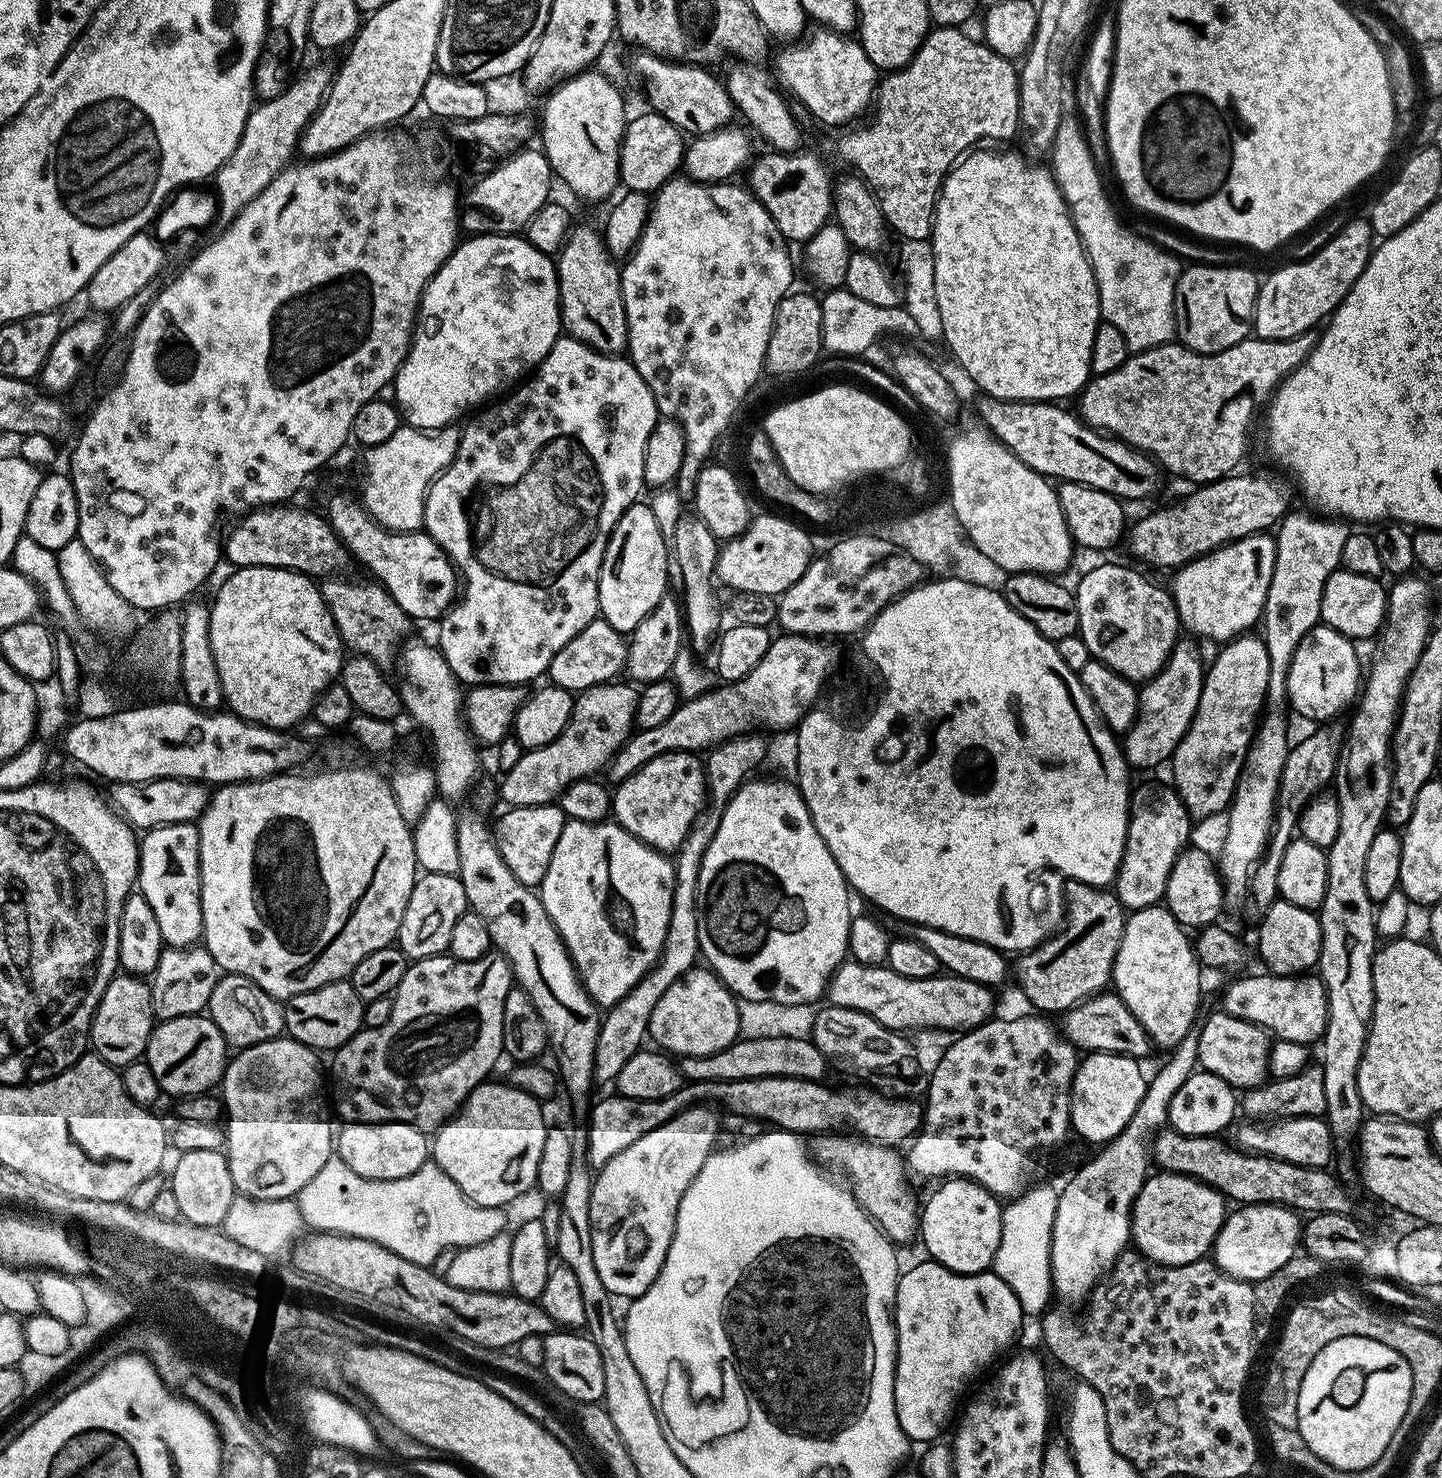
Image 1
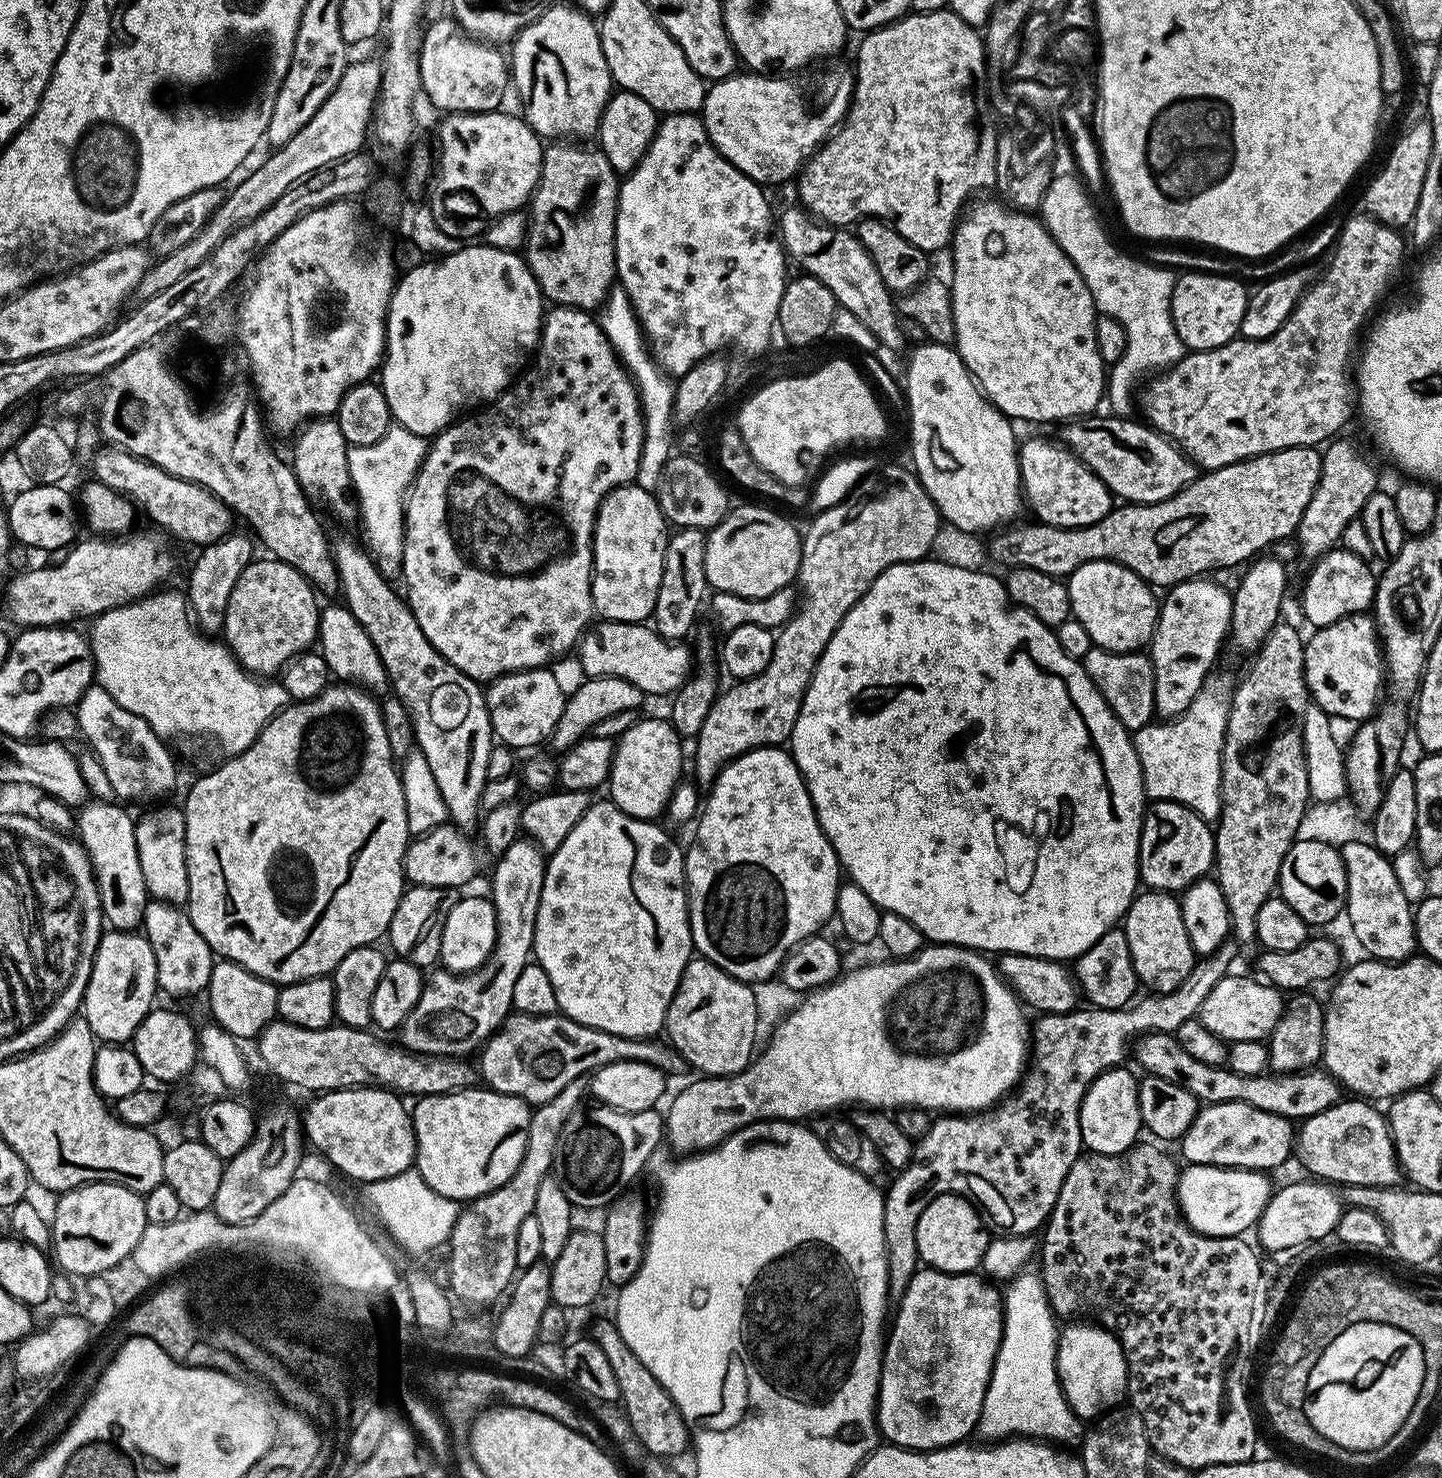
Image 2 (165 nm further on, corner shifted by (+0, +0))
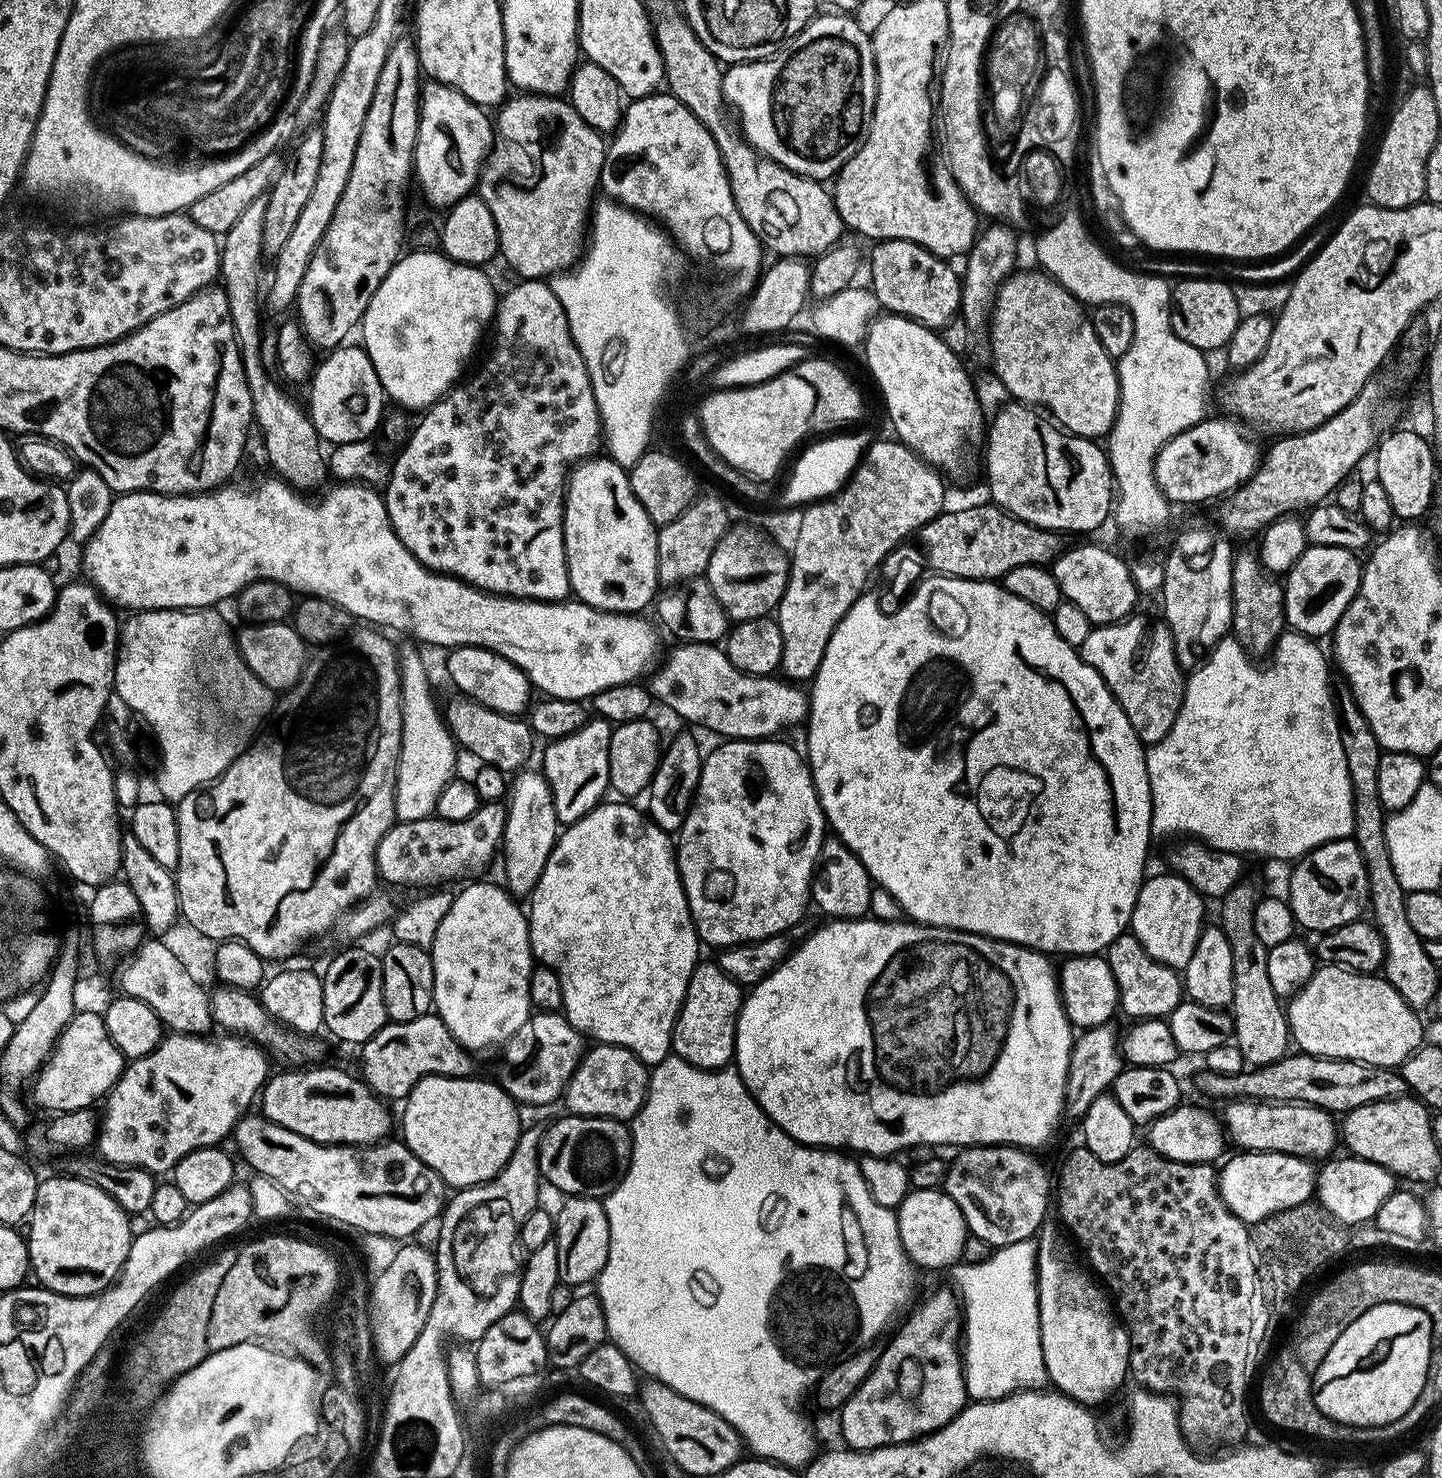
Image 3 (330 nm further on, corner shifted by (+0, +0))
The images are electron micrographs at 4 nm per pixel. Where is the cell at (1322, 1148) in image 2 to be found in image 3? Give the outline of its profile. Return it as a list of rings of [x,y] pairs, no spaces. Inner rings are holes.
[[[1234,1100],[1223,1105],[1222,1124],[1229,1141],[1245,1152],[1277,1152],[1303,1156],[1313,1162],[1331,1157],[1338,1148],[1338,1124],[1333,1113],[1313,1104],[1295,1102],[1261,1102],[1259,1100]]]

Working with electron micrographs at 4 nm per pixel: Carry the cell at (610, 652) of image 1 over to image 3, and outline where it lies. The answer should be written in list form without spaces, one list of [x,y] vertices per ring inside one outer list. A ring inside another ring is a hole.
[[[684,642],[676,647],[680,648],[673,650],[672,657],[669,658],[668,665],[666,665],[664,668],[664,680],[670,687],[672,687],[672,696],[666,697],[664,704],[670,711],[677,712],[682,719],[689,720],[689,722],[692,724],[701,724],[702,727],[709,728],[709,730],[712,732],[717,732],[717,734],[720,735],[720,738],[727,738],[730,740],[762,740],[765,738],[772,738],[777,734],[780,734],[780,731],[782,731],[783,728],[792,728],[795,726],[795,724],[803,725],[805,721],[807,721],[809,693],[805,691],[805,689],[803,692],[803,690],[800,689],[803,687],[801,687],[799,683],[789,682],[784,678],[779,678],[780,680],[776,680],[777,677],[775,675],[751,676],[750,674],[746,674],[742,670],[738,670],[733,666],[733,664],[730,662],[727,651],[725,651],[723,647],[715,644],[694,644],[691,642]]]

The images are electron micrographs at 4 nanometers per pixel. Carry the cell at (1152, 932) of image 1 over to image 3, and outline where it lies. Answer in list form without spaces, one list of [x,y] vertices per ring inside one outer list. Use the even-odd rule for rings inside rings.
[[[1175,874],[1167,875],[1149,875],[1141,884],[1136,905],[1130,914],[1130,932],[1138,938],[1138,942],[1142,942],[1150,958],[1171,968],[1183,970],[1186,962],[1190,962],[1190,954],[1194,954],[1200,932],[1206,926],[1206,900],[1198,890],[1194,890],[1194,886],[1190,886],[1190,882]]]

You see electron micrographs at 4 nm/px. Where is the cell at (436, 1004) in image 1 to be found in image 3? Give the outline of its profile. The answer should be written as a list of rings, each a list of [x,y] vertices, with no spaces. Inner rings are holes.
[[[521,770],[511,777],[508,795],[506,797],[506,826],[504,827],[504,839],[502,841],[502,856],[504,852],[504,880],[502,884],[507,891],[517,898],[531,897],[532,891],[536,888],[538,878],[544,872],[546,862],[556,845],[556,837],[562,831],[562,825],[558,814],[554,810],[554,798],[552,788],[544,777],[543,771],[528,772]]]

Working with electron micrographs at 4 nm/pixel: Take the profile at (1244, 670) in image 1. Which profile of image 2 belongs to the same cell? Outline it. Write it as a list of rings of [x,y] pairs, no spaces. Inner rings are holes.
[[[1264,554],[1253,559],[1244,570],[1240,585],[1232,592],[1230,644],[1248,652],[1247,654],[1252,654],[1260,647],[1266,634],[1270,634],[1272,627],[1281,619],[1280,607],[1283,606],[1284,595],[1288,592],[1287,570],[1289,569],[1284,562],[1277,560],[1272,554]]]

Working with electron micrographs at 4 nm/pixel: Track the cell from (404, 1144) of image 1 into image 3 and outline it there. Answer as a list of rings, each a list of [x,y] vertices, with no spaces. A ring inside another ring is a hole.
[[[300,1066],[295,1070],[280,1070],[262,1088],[264,1119],[286,1130],[294,1130],[294,1134],[302,1134],[316,1144],[365,1146],[389,1139],[391,1132],[388,1131],[392,1128],[389,1105],[377,1098],[363,1079],[352,1077],[340,1068],[324,1067]]]

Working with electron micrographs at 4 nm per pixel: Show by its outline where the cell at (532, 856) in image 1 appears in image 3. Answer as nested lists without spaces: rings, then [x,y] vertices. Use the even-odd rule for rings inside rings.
[[[590,718],[574,734],[551,741],[544,752],[542,771],[552,788],[554,810],[561,825],[578,822],[590,810],[594,810],[609,795],[610,785],[610,738],[613,725],[603,718]]]

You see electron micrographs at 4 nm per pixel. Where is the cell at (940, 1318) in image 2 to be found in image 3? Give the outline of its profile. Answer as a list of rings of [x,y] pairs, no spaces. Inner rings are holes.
[[[948,1288],[930,1293],[909,1314],[908,1321],[893,1334],[892,1341],[880,1348],[878,1362],[866,1382],[838,1409],[840,1432],[849,1449],[869,1452],[871,1448],[888,1448],[892,1444],[911,1444],[949,1424],[969,1403],[962,1359],[962,1305],[957,1293]]]

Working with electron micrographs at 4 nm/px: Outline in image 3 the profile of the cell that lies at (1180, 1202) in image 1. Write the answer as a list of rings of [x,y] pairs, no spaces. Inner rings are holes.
[[[1241,1151],[1236,1155],[1240,1156],[1228,1156],[1223,1161],[1224,1169],[1221,1167],[1218,1172],[1218,1187],[1226,1206],[1245,1224],[1251,1226],[1278,1211],[1313,1199],[1317,1174],[1313,1161],[1277,1152]]]

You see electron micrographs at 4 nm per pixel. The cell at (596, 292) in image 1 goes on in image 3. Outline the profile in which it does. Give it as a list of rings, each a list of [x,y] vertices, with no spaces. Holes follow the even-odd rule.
[[[552,94],[516,95],[520,96],[513,95],[499,109],[500,117],[495,117],[494,128],[499,139],[501,136],[514,151],[528,153],[520,160],[520,172],[515,172],[508,165],[506,157],[493,155],[483,169],[482,179],[478,184],[478,195],[486,202],[496,220],[498,248],[502,256],[504,252],[509,266],[517,272],[517,277],[538,280],[571,269],[581,255],[582,245],[586,240],[586,217],[593,203],[592,191],[597,191],[600,171],[604,165],[606,140],[597,129],[590,127],[576,113],[576,109],[567,99],[557,98]]]

